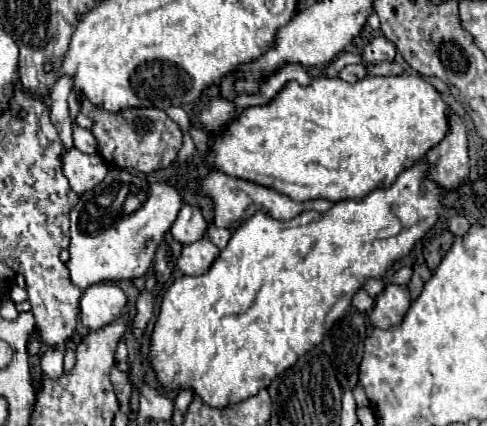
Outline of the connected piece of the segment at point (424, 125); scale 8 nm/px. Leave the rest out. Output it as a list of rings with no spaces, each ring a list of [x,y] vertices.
[[[400,74],[400,76],[366,76],[354,84],[344,82],[340,78],[328,78],[328,76],[320,76],[314,78],[310,86],[300,86],[298,82],[288,82],[288,86],[284,86],[284,90],[266,106],[254,106],[248,110],[240,110],[240,118],[236,118],[236,122],[232,122],[232,130],[228,130],[228,134],[224,134],[224,138],[216,138],[214,146],[210,150],[208,156],[208,164],[214,166],[216,170],[228,174],[228,176],[236,176],[236,178],[244,178],[250,182],[256,182],[260,186],[268,186],[268,188],[276,188],[280,194],[286,194],[288,198],[296,200],[296,202],[304,202],[308,198],[328,198],[330,202],[340,202],[340,200],[360,200],[364,194],[368,194],[374,188],[380,186],[390,186],[404,170],[408,170],[410,166],[418,164],[426,152],[434,146],[438,146],[444,136],[448,134],[450,124],[448,124],[448,104],[444,100],[444,96],[430,84],[426,82],[420,74]]]

